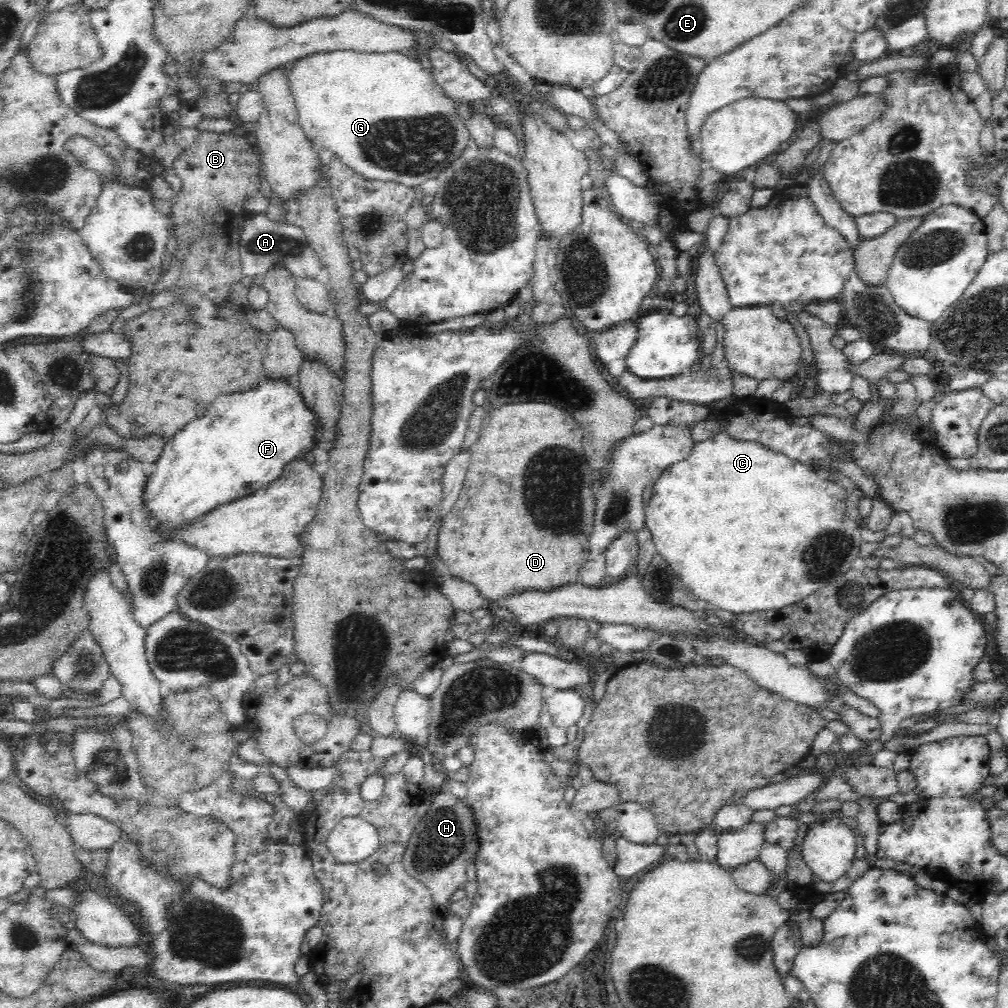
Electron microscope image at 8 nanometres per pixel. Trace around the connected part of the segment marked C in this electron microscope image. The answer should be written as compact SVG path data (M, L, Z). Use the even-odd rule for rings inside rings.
M726 433L714 434L707 440L696 442L684 460L667 466L654 482L652 489L651 500L645 506L645 523L656 545L657 554L672 568L682 585L694 596L698 596L699 601L706 604L714 602L712 607L726 610L735 616L773 611L797 604L818 588L824 588L838 576L846 574L860 555L863 542L860 540L858 527L847 515L847 503L852 499L852 496L848 496L848 488L824 478L816 470L800 464L797 460L764 448L760 443L744 442Z

